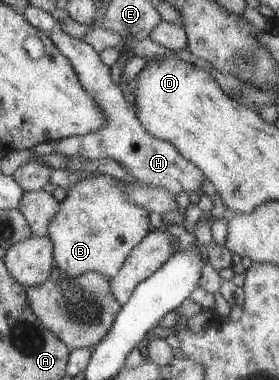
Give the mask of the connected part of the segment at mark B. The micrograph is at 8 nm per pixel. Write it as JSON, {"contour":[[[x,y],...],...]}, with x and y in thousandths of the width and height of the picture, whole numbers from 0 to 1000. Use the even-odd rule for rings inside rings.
{"contour":[[[315,455],[240,500],[240,516],[172,592],[168,621],[194,645],[194,692],[254,732],[305,716],[348,716],[391,734],[434,708],[466,661],[541,608],[534,558],[462,529],[444,487],[391,458]]]}

